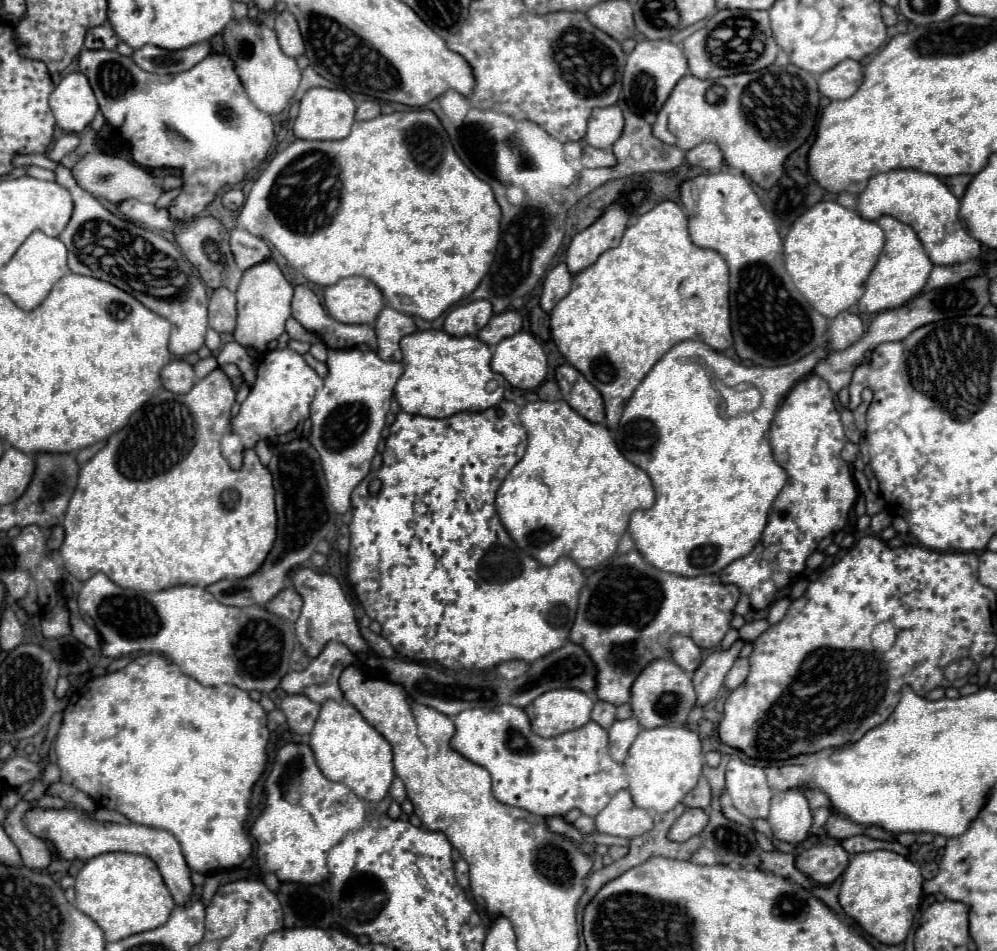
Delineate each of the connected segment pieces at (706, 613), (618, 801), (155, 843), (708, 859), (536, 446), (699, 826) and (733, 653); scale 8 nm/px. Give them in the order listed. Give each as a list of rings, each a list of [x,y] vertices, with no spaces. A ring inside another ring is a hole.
[[[631,550],[627,554],[615,554],[587,578],[587,584],[583,586],[579,596],[577,618],[571,628],[571,642],[583,646],[591,660],[597,664],[597,698],[615,706],[627,704],[635,676],[639,676],[639,672],[651,660],[669,658],[669,652],[659,642],[667,640],[671,634],[685,634],[699,648],[717,646],[731,628],[729,622],[733,618],[733,608],[739,596],[739,588],[733,584],[723,584],[717,574],[685,578],[653,568],[643,560],[637,550]]]
[[[619,790],[595,818],[597,832],[611,836],[637,838],[653,828],[651,812],[637,808],[629,790]]]
[[[31,808],[25,812],[23,822],[27,824],[27,830],[33,836],[49,840],[55,846],[59,858],[65,858],[65,860],[75,860],[75,858],[77,860],[89,860],[89,858],[95,858],[95,856],[105,854],[105,852],[143,854],[157,864],[157,868],[163,876],[163,882],[169,888],[173,900],[179,906],[189,902],[189,894],[193,890],[193,884],[189,878],[191,870],[183,858],[183,852],[181,852],[177,838],[171,836],[171,832],[167,832],[167,830],[157,830],[157,828],[149,828],[149,826],[141,826],[141,824],[99,822],[79,808],[61,808],[61,810]]]
[[[697,850],[691,854],[691,862],[695,862],[695,864],[717,864],[717,858],[711,850]]]
[[[537,400],[520,408],[519,422],[527,430],[529,444],[525,456],[497,490],[497,514],[515,544],[543,566],[551,566],[561,556],[567,556],[583,570],[595,569],[615,554],[617,542],[627,530],[631,512],[653,506],[655,490],[651,478],[619,452],[615,440],[603,424],[589,422],[579,416],[565,400]]]
[[[689,808],[685,810],[685,814],[671,826],[667,838],[669,840],[677,840],[677,842],[685,842],[689,838],[693,838],[695,834],[699,834],[709,822],[709,816],[707,812],[699,810],[699,808]]]
[[[737,640],[729,650],[709,654],[701,662],[701,666],[693,672],[693,684],[695,684],[695,692],[697,692],[695,708],[701,708],[701,706],[709,704],[711,700],[715,700],[717,692],[723,686],[723,680],[725,680],[727,672],[731,670],[733,662],[739,656],[741,646],[743,646],[743,642]]]

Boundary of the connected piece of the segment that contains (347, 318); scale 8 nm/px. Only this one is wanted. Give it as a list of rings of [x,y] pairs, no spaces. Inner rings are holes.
[[[351,276],[325,288],[325,308],[343,324],[373,324],[385,306],[381,290],[367,278]]]

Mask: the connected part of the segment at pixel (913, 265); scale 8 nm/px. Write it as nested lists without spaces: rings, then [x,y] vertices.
[[[883,216],[877,220],[877,224],[883,228],[885,232],[885,248],[879,256],[877,266],[873,268],[867,286],[865,286],[865,294],[859,300],[859,312],[861,314],[875,314],[875,312],[883,312],[889,308],[897,308],[903,306],[907,300],[915,298],[917,294],[921,294],[923,286],[929,280],[931,274],[931,260],[927,258],[921,240],[917,238],[915,230],[891,216]]]

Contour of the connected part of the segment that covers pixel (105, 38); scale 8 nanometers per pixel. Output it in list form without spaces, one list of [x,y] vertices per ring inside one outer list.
[[[109,22],[91,28],[91,32],[87,32],[87,36],[85,36],[85,48],[89,48],[89,50],[99,50],[99,48],[115,50],[117,44],[119,44],[119,40],[117,40],[113,28],[109,26]]]

